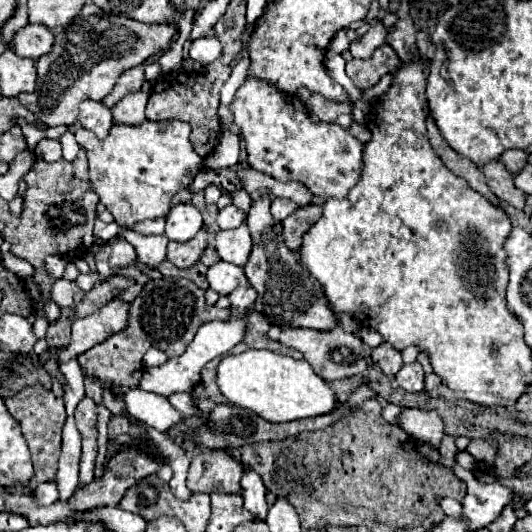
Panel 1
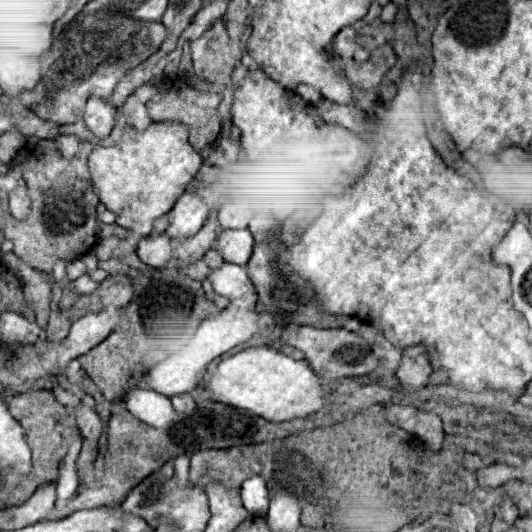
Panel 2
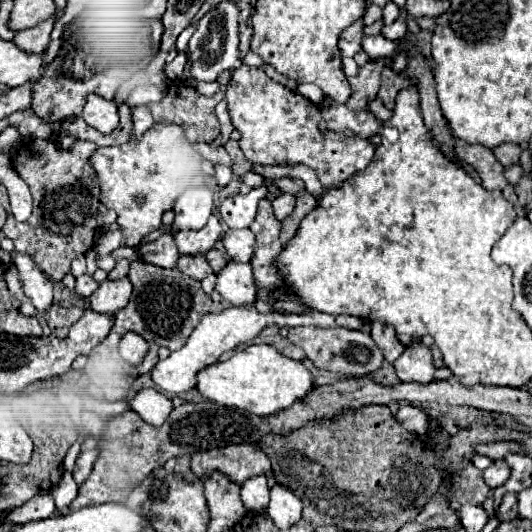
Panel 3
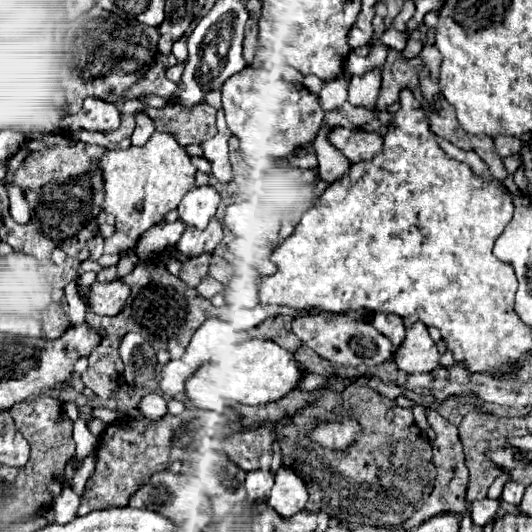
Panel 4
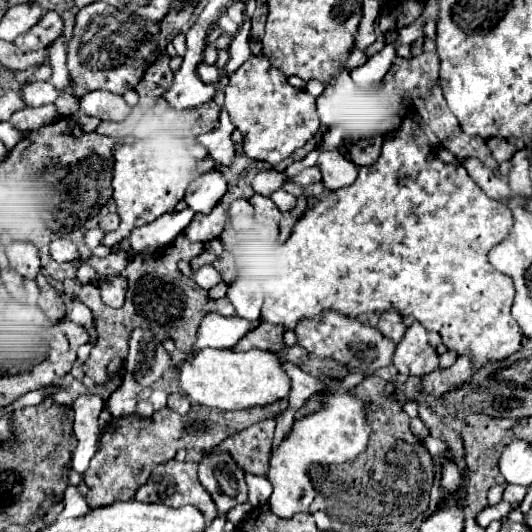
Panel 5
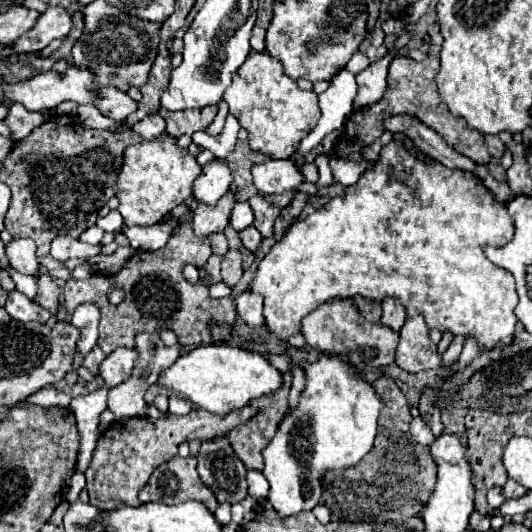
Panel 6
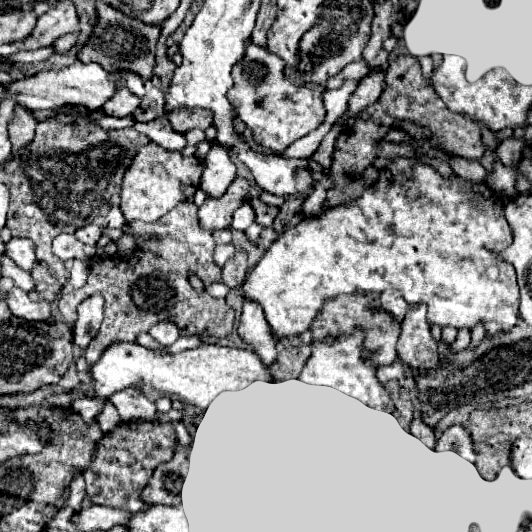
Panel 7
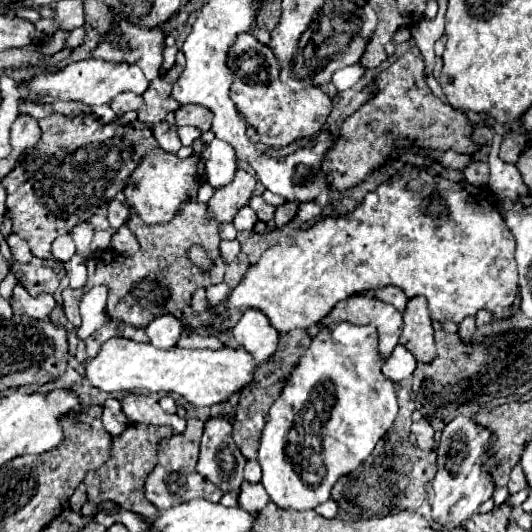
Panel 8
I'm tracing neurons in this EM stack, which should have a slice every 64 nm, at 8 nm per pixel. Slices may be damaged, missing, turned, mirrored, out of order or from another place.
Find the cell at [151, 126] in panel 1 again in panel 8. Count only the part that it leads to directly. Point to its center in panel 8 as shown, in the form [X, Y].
[162, 182]

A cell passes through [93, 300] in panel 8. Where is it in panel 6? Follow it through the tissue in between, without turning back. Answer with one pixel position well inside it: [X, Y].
[86, 318]

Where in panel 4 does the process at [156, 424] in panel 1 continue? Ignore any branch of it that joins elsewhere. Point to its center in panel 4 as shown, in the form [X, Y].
[154, 407]

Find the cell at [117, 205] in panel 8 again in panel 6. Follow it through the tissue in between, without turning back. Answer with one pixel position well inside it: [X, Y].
[111, 223]

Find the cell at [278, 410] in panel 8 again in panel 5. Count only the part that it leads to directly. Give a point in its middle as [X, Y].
[339, 433]

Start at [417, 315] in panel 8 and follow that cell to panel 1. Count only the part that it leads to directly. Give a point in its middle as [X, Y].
[411, 379]

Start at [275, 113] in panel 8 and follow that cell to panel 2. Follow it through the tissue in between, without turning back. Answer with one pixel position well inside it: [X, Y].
[279, 132]

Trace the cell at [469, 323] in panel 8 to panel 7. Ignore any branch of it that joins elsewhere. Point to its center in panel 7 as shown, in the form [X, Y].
[462, 341]

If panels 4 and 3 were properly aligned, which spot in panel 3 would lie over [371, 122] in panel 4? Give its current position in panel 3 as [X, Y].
[369, 128]

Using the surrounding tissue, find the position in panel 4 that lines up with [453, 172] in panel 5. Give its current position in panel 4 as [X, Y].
[455, 166]

